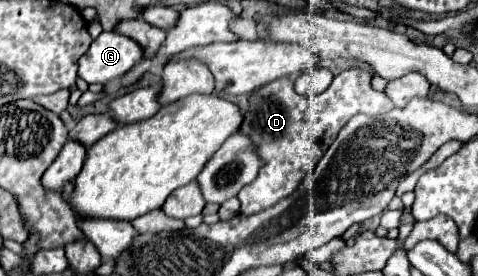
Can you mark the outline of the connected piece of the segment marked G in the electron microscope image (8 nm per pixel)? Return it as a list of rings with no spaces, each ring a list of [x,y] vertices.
[[[102,31],[92,41],[90,49],[78,59],[78,77],[86,83],[106,85],[128,73],[140,57],[142,49],[136,41],[118,31]]]

